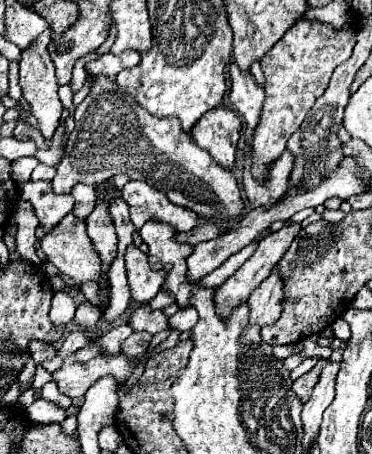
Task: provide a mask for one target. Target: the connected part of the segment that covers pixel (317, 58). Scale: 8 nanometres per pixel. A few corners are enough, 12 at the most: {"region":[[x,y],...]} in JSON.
{"region":[[297,21],[261,59],[265,105],[253,135],[263,181],[335,67],[341,31]]}

